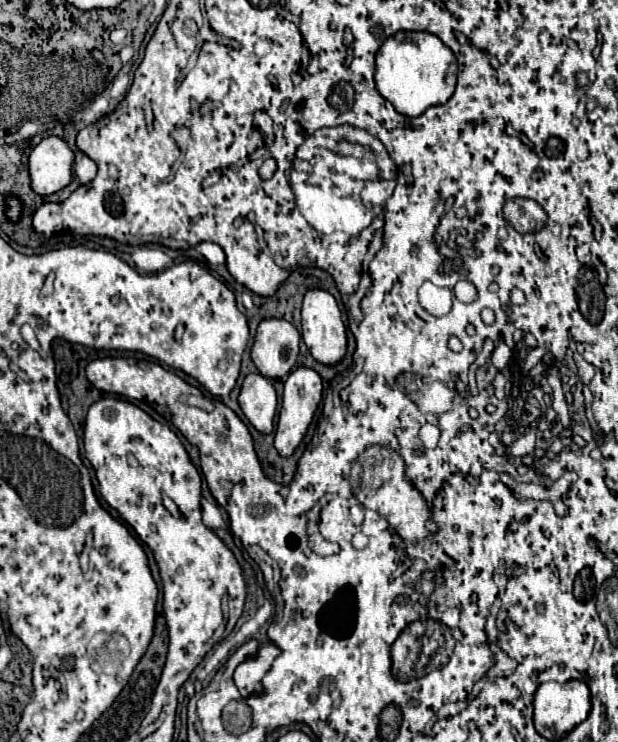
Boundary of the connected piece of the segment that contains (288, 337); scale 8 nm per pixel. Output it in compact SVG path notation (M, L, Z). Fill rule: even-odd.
M262 319L252 345L252 361L264 377L280 379L290 373L298 359L300 333L284 319Z

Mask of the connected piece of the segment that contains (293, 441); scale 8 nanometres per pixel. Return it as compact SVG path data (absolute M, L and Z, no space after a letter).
M306 367L294 369L284 383L282 409L278 415L278 425L276 425L276 435L274 435L274 447L282 457L290 457L294 453L294 449L300 445L320 401L322 401L322 379L320 379L320 375L312 369L306 369Z

